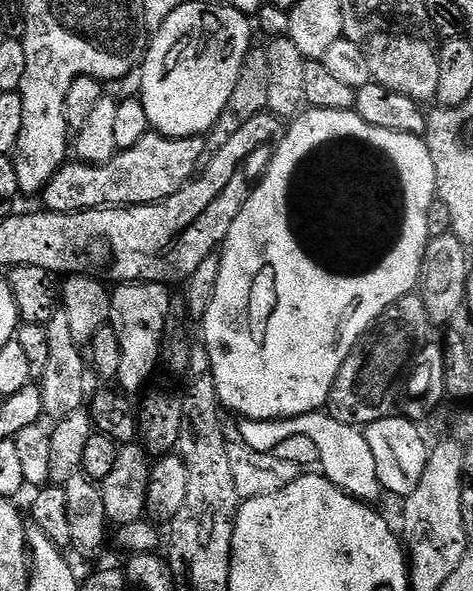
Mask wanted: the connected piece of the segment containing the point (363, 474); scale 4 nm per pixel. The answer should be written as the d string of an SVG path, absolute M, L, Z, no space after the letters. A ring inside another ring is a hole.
M320 409L302 416L278 418L272 421L245 418L239 424L241 424L239 440L244 445L252 447L254 451L273 453L279 443L295 435L311 438L318 448L321 472L333 485L367 503L376 503L380 495L382 496L379 475L376 474L376 459L373 458L372 447L368 446L366 434L361 428L340 423L329 412Z

